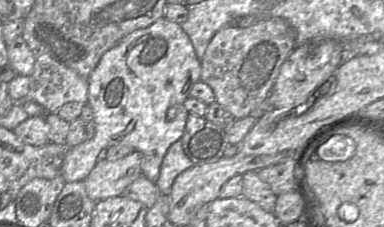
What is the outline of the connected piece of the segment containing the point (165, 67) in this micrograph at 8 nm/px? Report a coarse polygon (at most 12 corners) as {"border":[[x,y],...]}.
{"border":[[162,17],[103,54],[88,78],[95,134],[65,181],[125,143],[157,183],[184,134],[201,61]]}

